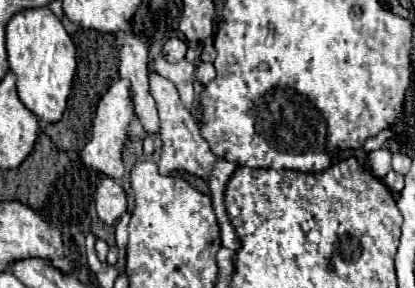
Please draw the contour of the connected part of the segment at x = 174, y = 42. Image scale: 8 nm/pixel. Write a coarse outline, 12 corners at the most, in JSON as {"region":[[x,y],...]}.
{"region":[[179,38],[163,44],[165,60],[183,60],[187,46]]}

